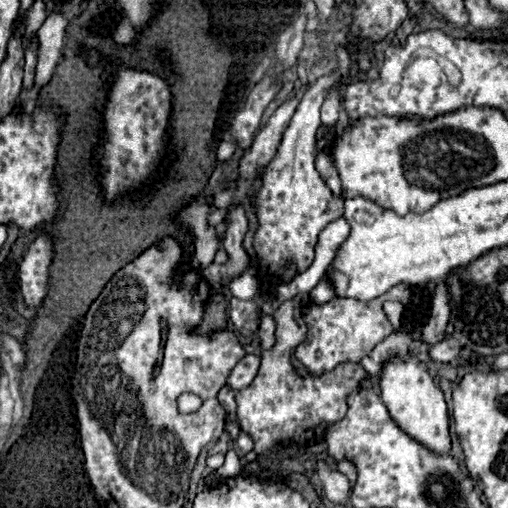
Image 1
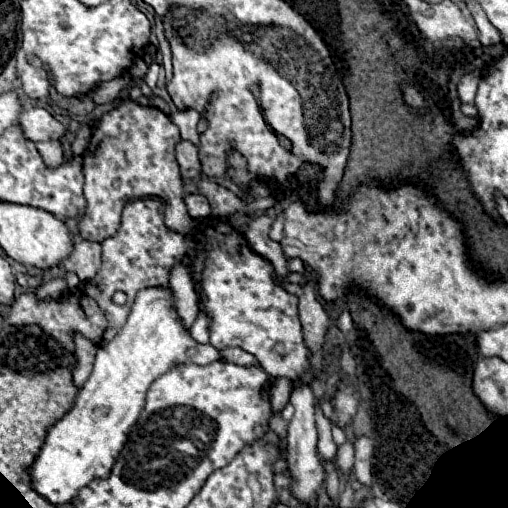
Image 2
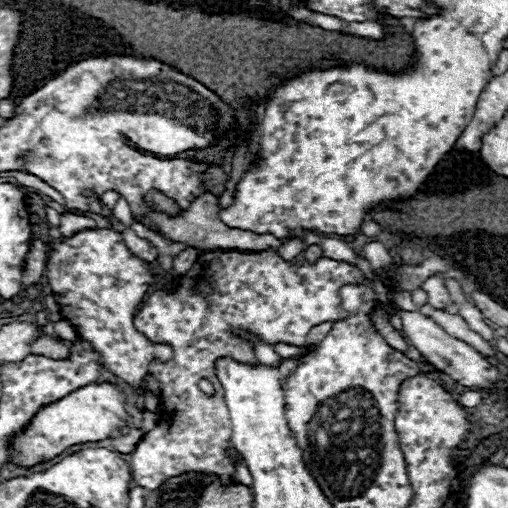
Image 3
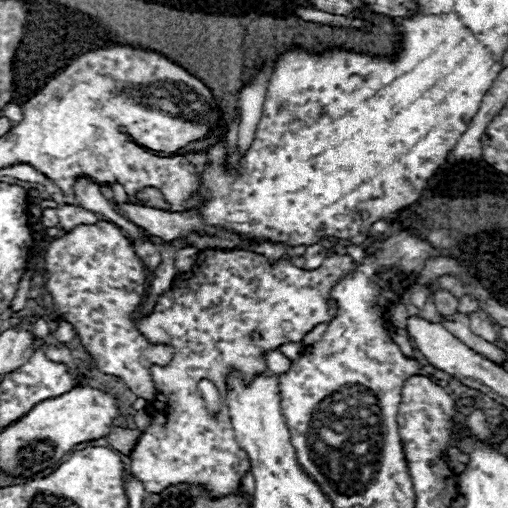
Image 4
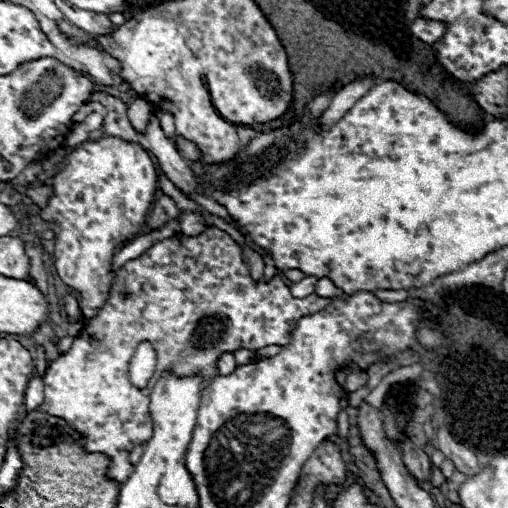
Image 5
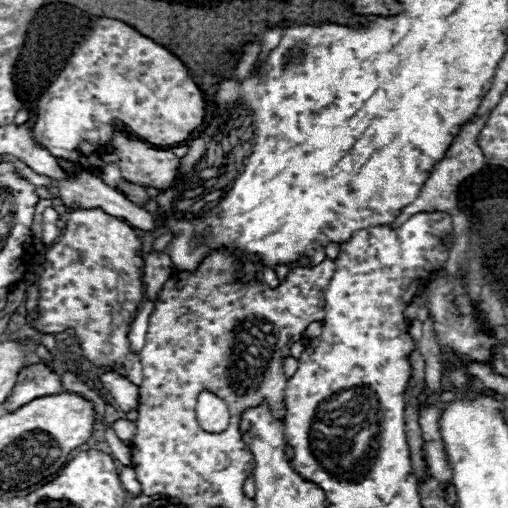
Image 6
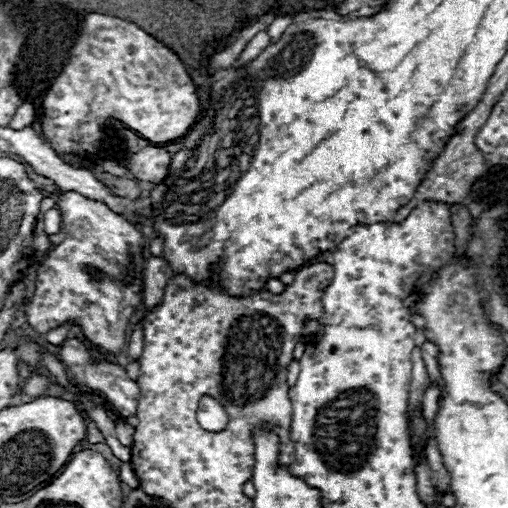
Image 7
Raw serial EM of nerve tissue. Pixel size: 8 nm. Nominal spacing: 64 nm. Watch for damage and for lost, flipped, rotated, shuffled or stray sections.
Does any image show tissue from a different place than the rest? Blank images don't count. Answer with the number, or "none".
none

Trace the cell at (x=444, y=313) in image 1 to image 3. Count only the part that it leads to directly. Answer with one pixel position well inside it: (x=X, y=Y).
(x=241, y=473)

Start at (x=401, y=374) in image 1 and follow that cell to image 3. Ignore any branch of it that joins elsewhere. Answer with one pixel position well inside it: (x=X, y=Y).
(x=88, y=416)

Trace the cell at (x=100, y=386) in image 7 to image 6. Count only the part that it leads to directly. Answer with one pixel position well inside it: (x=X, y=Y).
(x=127, y=395)

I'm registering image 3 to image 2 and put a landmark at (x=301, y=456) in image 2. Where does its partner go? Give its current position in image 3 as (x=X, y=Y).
(x=439, y=348)

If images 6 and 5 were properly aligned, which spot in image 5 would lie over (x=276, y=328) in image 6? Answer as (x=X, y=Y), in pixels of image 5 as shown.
(x=237, y=329)

